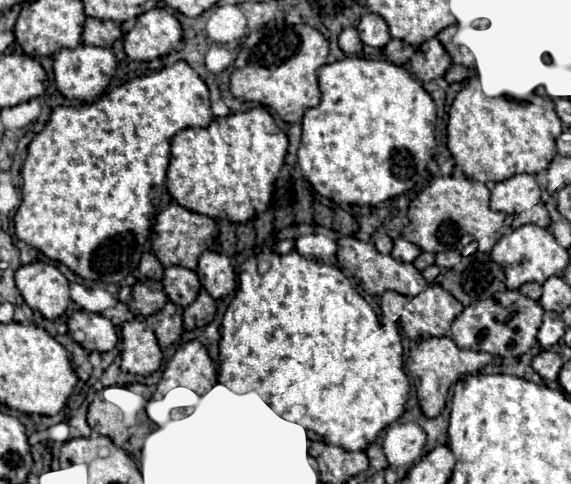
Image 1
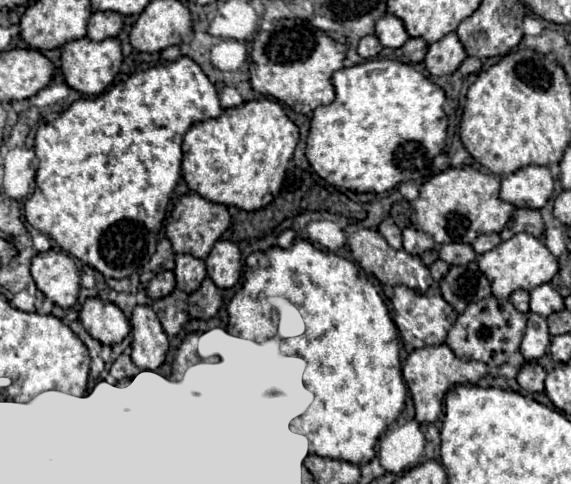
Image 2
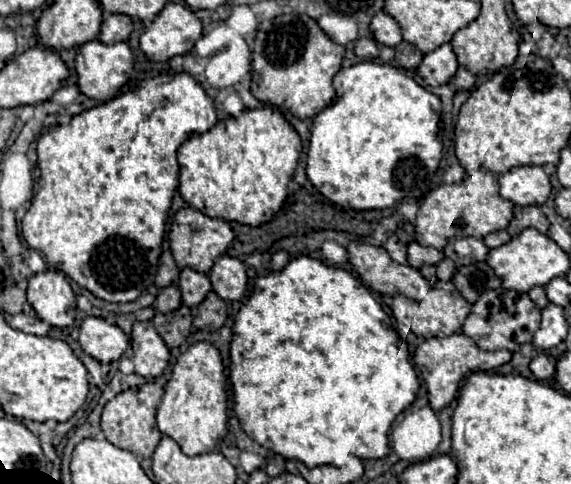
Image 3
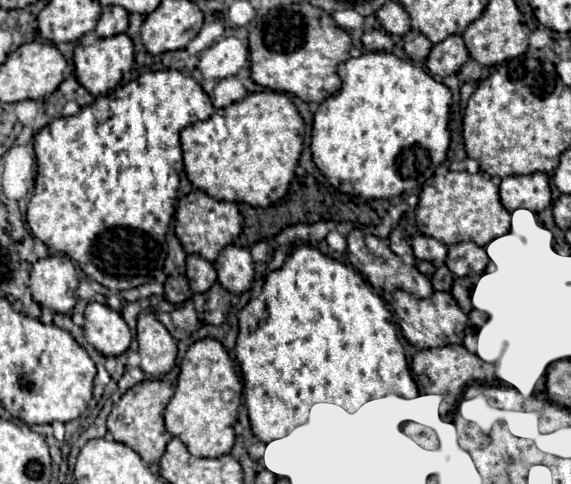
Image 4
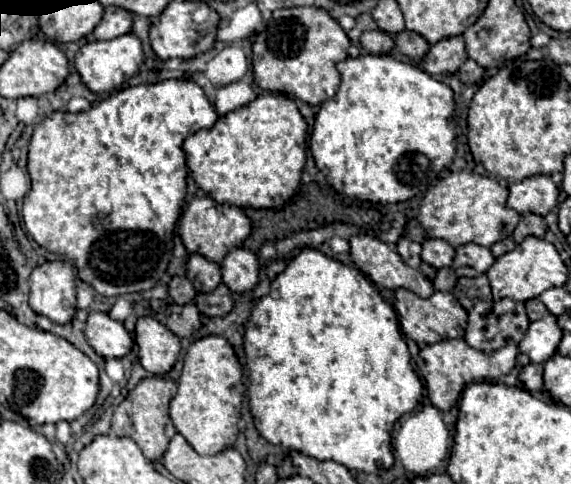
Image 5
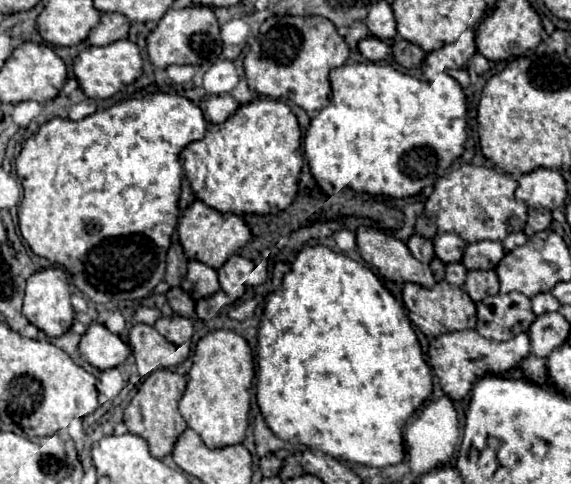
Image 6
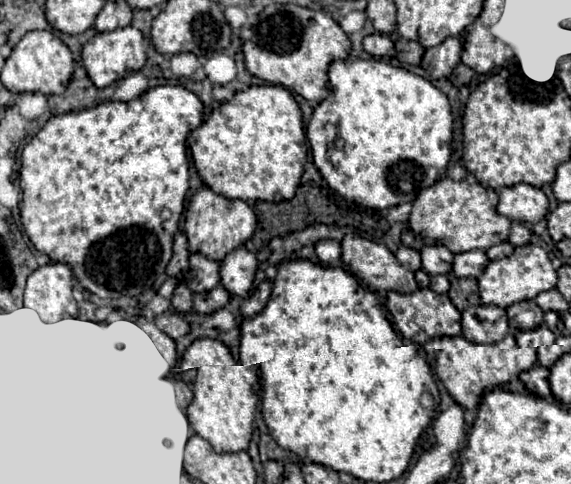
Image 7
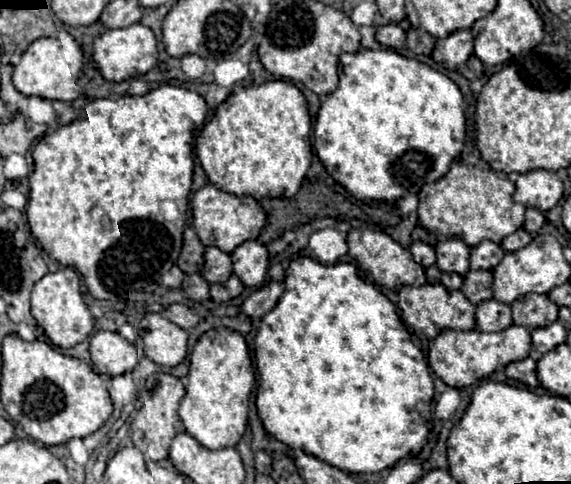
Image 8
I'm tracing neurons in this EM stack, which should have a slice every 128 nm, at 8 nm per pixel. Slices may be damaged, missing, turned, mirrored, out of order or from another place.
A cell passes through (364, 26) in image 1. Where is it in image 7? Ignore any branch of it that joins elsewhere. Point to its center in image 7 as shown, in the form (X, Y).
(380, 10)

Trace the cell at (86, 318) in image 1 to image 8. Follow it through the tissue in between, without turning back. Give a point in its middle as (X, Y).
(112, 354)

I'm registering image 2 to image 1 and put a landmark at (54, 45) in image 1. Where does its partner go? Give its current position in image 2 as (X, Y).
(55, 40)

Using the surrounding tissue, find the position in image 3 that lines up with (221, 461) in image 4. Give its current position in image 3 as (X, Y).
(215, 460)

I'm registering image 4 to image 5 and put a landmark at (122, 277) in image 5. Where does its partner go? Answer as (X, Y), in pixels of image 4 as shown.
(124, 273)

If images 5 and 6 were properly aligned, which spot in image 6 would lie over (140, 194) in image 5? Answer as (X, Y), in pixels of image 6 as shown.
(133, 201)

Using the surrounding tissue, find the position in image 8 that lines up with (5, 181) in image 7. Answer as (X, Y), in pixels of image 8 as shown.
(11, 183)

